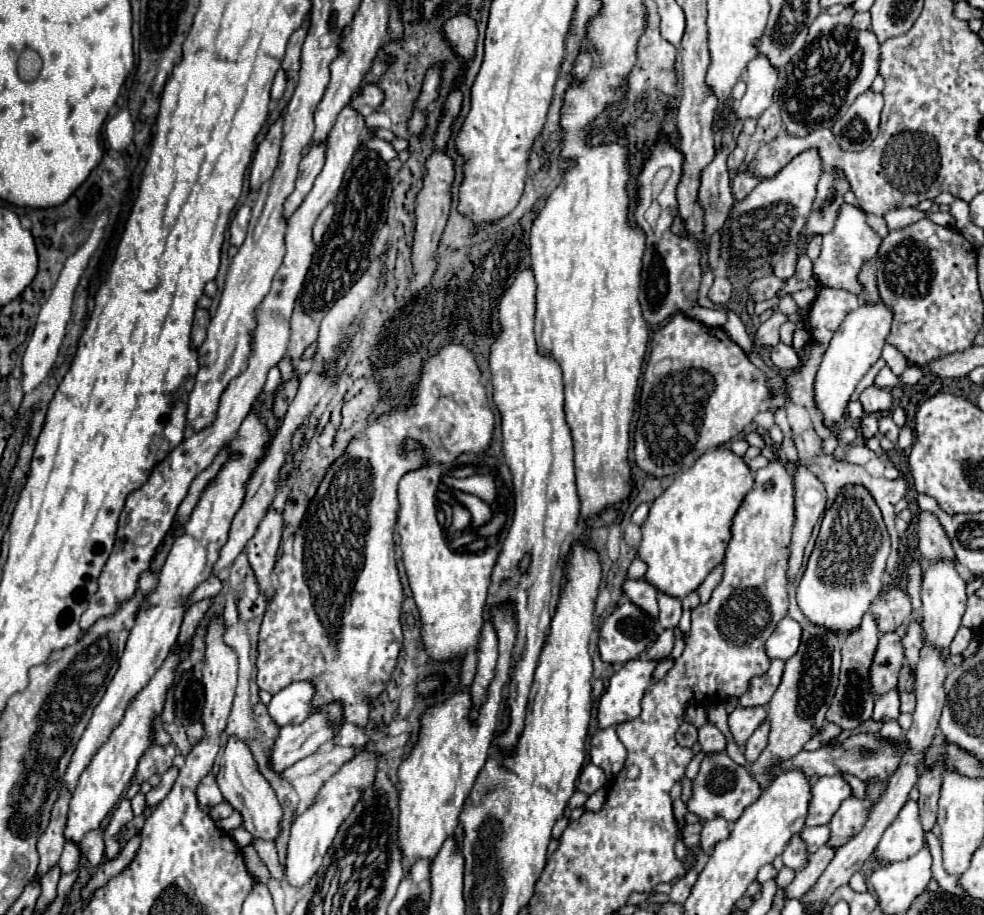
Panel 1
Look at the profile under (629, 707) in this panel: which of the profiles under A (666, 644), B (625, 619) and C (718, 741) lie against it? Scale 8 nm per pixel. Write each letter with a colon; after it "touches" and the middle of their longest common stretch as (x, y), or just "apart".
A: touches (649, 660)
B: touches (633, 659)
C: apart

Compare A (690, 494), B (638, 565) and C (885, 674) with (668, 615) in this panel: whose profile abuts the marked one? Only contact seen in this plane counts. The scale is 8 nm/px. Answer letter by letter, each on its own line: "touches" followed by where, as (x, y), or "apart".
A: touches (670, 594)
B: apart
C: apart

